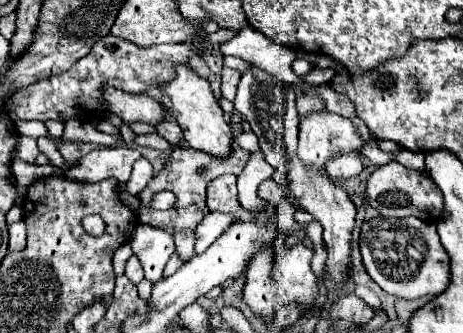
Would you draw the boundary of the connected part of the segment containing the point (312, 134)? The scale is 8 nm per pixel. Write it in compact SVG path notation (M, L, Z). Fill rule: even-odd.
M328 110L314 112L308 118L302 118L300 122L300 134L298 134L298 158L306 162L306 166L316 170L326 170L326 162L338 154L358 152L362 146L362 138L354 130L352 122L348 118L342 118L338 114L332 114Z

